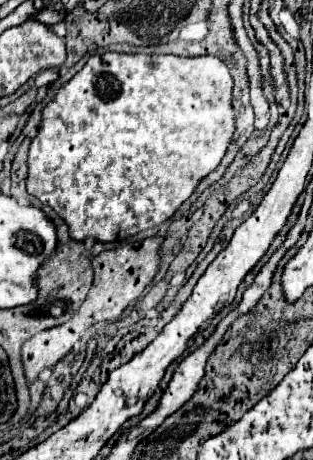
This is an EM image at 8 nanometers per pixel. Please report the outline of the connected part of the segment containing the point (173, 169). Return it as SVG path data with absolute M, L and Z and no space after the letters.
M94 53L88 57L86 65L58 89L54 99L42 109L42 123L38 127L36 137L30 143L28 151L28 175L26 175L26 191L38 197L44 205L50 205L68 225L70 237L76 241L84 241L86 237L94 237L96 241L120 241L132 237L144 229L156 227L170 219L178 207L192 195L202 177L214 171L230 143L234 133L234 111L232 111L232 77L228 73L226 63L212 55L204 57L180 57L180 55L128 55L128 53Z

